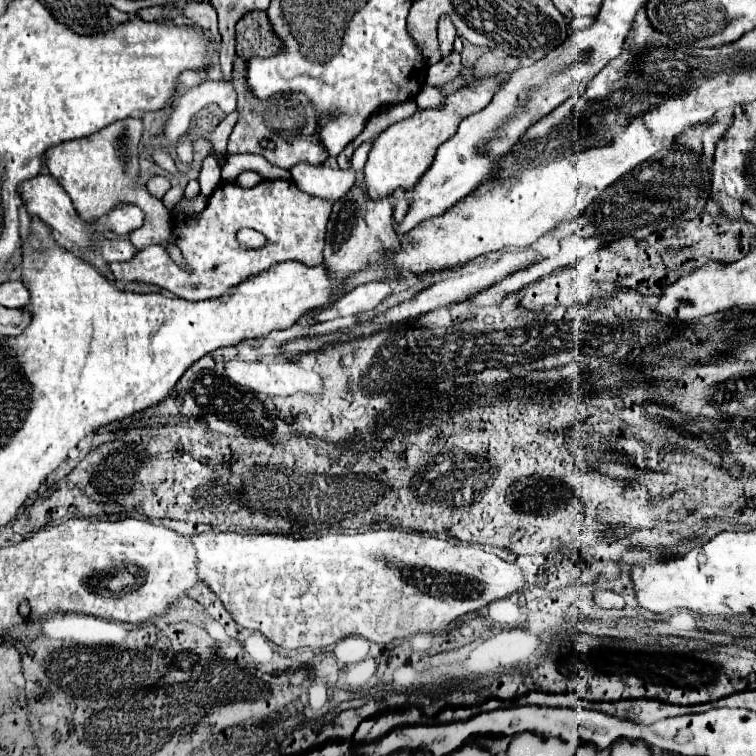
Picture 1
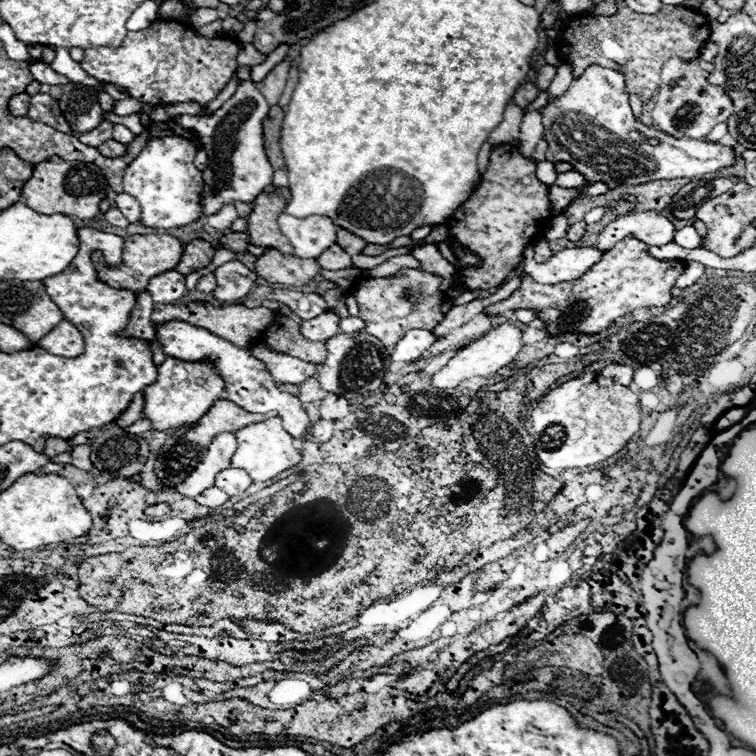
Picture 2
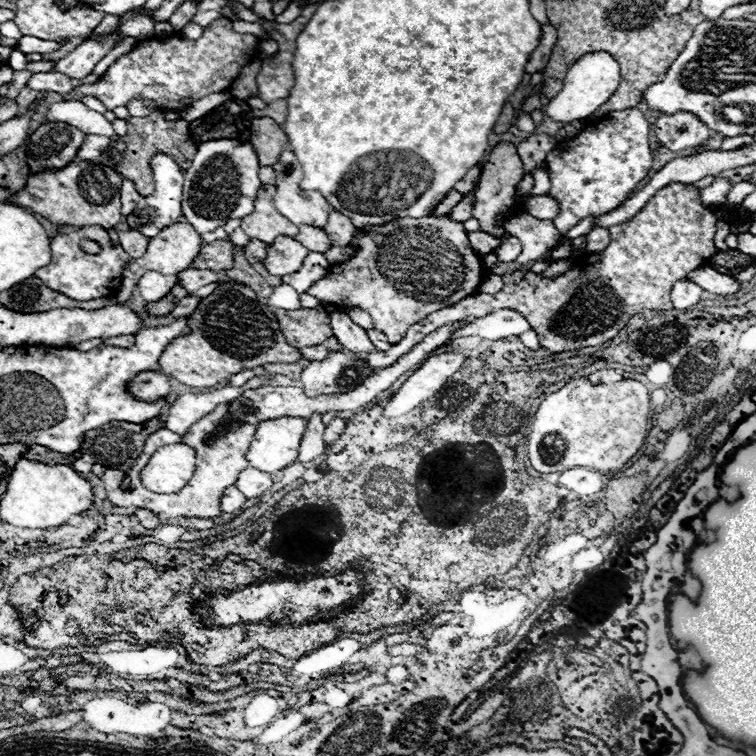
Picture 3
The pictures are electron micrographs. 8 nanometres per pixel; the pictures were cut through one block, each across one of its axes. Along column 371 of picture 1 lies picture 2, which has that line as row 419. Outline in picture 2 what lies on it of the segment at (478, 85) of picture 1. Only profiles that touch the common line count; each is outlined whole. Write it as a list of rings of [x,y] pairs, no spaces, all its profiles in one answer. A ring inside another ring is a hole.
[[[166,358],[158,366],[156,384],[144,388],[144,416],[152,420],[152,430],[168,430],[184,424],[194,424],[222,396],[224,380],[212,372],[212,364],[192,364],[186,360]]]

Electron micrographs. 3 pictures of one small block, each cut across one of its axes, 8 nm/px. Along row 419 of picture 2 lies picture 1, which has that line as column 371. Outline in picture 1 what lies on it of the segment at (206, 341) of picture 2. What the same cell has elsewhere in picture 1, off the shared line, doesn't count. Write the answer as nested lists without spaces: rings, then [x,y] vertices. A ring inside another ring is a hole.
[[[388,280],[360,284],[358,288],[350,290],[344,296],[340,296],[332,306],[328,306],[326,310],[322,310],[316,316],[316,322],[334,320],[334,318],[340,318],[340,316],[356,316],[360,312],[372,310],[372,308],[376,308],[390,294],[392,294],[392,286],[390,286]]]

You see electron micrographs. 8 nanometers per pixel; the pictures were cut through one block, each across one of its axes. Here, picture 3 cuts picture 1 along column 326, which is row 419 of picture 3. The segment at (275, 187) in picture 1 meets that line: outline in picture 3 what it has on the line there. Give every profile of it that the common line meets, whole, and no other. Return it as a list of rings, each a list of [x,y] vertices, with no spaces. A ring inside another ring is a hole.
[[[220,404],[220,408],[216,408],[216,412],[210,413],[208,416],[198,420],[195,424],[192,424],[188,428],[188,432],[184,436],[172,432],[163,427],[160,428],[160,432],[154,432],[150,438],[147,438],[144,445],[144,452],[140,454],[140,458],[136,460],[136,464],[128,470],[128,472],[114,472],[114,470],[106,470],[102,480],[104,480],[104,486],[106,486],[106,496],[112,504],[116,506],[136,506],[136,508],[146,508],[150,512],[156,512],[158,516],[168,516],[168,518],[176,518],[176,516],[192,516],[192,518],[218,518],[222,512],[220,512],[220,496],[224,492],[224,488],[232,486],[236,482],[236,476],[248,468],[248,460],[244,458],[246,456],[246,450],[252,442],[252,436],[256,432],[256,426],[234,426],[232,432],[228,432],[224,438],[218,438],[212,446],[206,446],[202,444],[202,438],[206,434],[210,434],[220,422],[222,418],[226,416],[228,412],[228,404]],[[178,442],[184,442],[188,446],[194,448],[196,452],[196,470],[194,470],[194,476],[190,478],[190,482],[176,494],[154,494],[154,492],[148,492],[142,482],[140,482],[140,460],[150,460],[150,456],[160,447],[166,446],[166,444],[178,444]],[[128,476],[130,478],[130,484],[132,488],[130,490],[122,490],[122,478]]]

